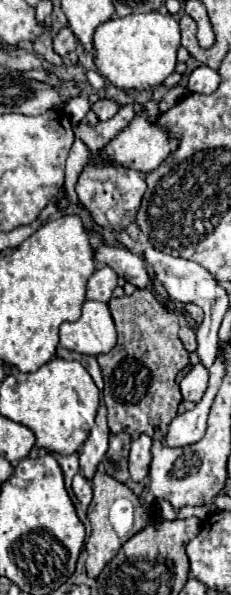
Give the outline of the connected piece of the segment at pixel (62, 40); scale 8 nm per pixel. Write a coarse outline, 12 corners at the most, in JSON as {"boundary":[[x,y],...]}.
{"boundary":[[62,28],[54,38],[54,52],[64,56],[76,50],[76,36]]}

